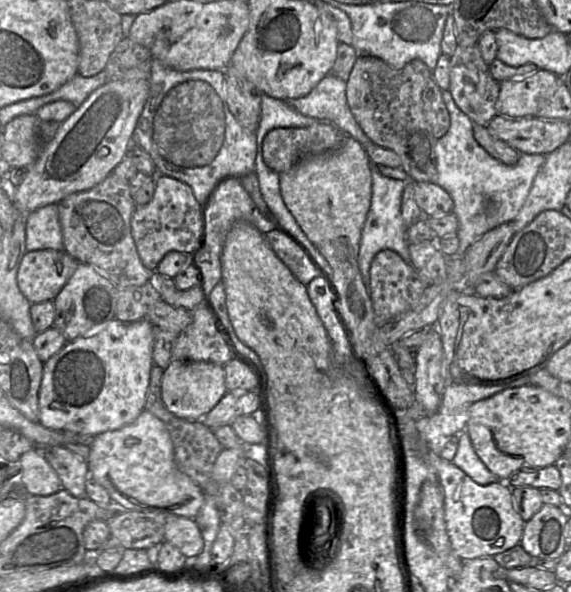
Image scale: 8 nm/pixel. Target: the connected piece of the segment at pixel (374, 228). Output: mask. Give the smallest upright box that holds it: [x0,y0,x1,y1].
[358,162,411,286]

